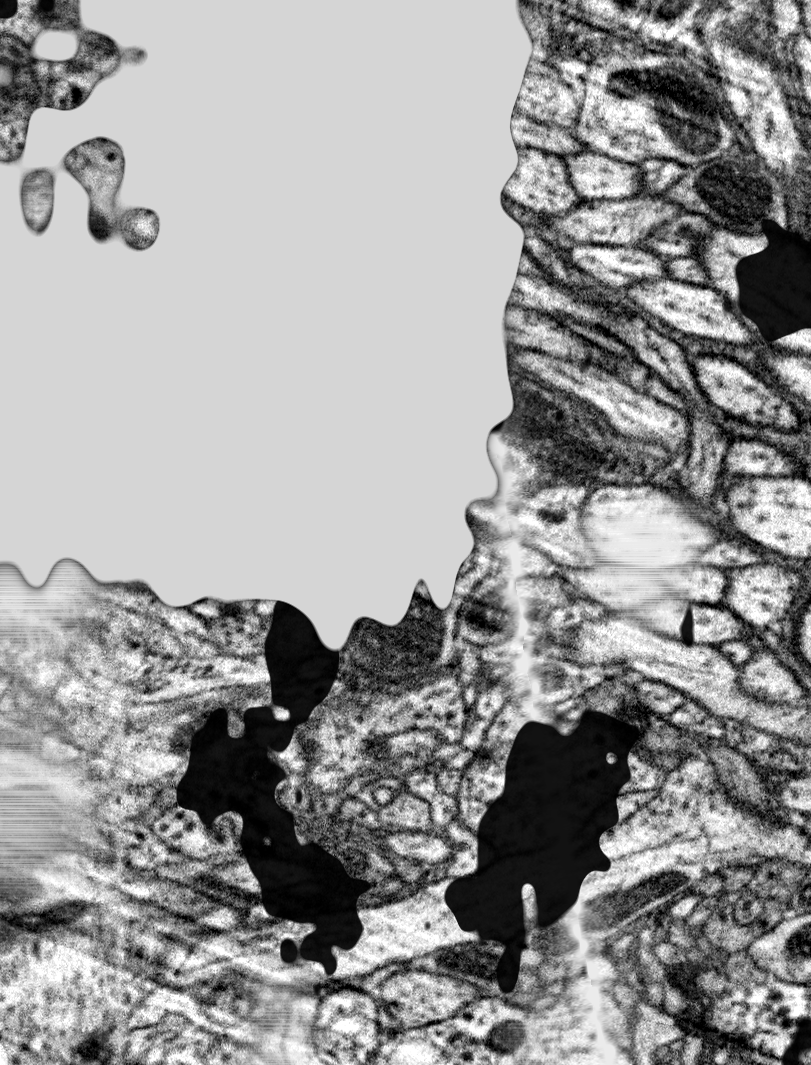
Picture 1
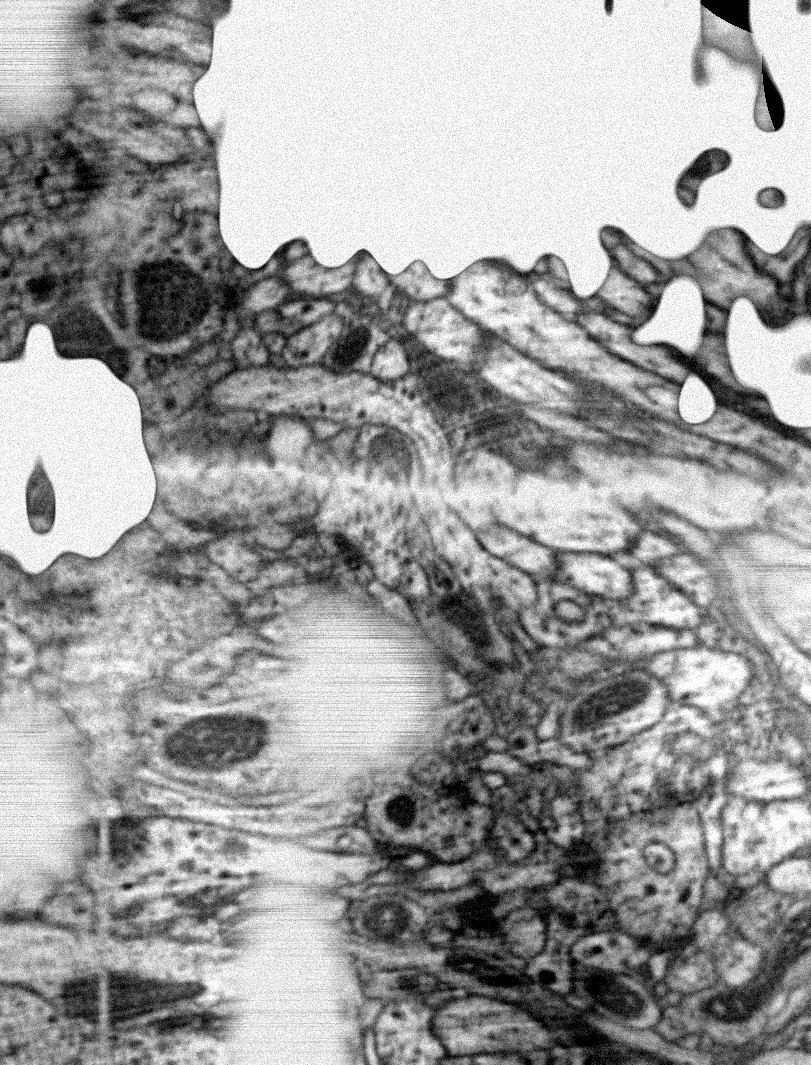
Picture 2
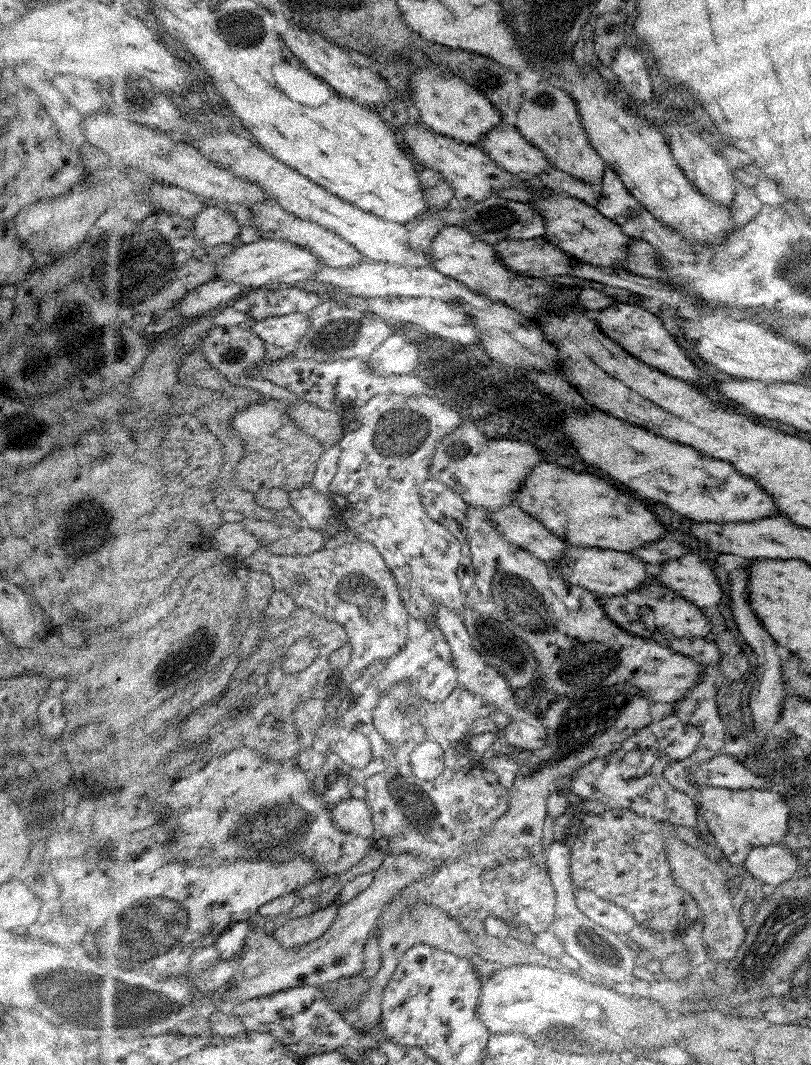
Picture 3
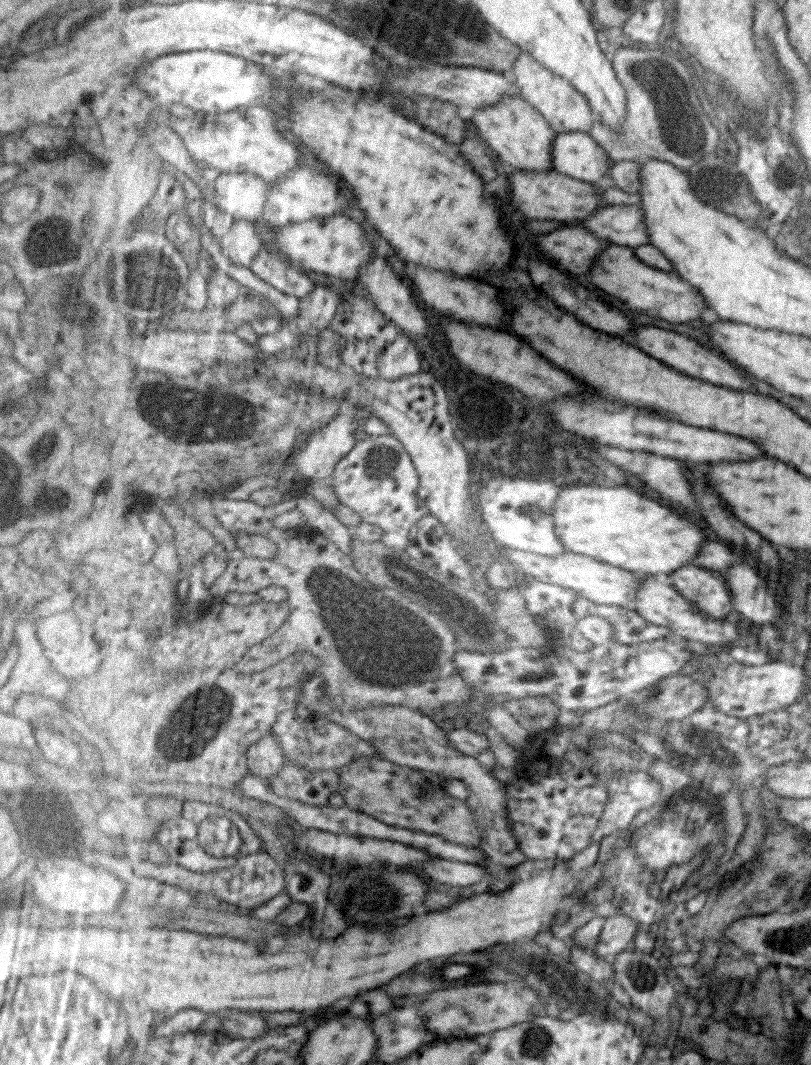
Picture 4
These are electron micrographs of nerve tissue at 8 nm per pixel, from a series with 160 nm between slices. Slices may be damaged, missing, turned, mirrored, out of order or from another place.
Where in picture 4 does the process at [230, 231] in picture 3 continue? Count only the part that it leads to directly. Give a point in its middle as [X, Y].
[243, 196]

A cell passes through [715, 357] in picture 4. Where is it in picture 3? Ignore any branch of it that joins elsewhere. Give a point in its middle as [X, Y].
[637, 331]

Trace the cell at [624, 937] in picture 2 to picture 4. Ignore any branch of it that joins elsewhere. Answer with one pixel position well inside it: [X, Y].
[607, 936]

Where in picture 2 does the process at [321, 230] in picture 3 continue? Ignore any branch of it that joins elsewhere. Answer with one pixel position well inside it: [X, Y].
[369, 273]

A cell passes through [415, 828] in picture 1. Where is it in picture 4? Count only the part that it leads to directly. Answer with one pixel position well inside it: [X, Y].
[386, 790]

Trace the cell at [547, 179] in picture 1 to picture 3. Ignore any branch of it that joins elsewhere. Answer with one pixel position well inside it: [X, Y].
[449, 107]

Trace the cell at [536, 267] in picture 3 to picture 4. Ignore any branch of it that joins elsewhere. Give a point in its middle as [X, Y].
[574, 249]

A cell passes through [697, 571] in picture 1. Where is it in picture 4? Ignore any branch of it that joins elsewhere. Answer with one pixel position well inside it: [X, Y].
[703, 586]

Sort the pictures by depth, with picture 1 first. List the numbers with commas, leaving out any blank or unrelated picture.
1, 4, 2, 3

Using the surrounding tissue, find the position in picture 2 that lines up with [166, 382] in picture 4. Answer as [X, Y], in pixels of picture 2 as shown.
[183, 418]

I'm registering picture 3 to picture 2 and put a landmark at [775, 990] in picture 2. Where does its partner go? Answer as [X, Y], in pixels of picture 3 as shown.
[765, 966]

